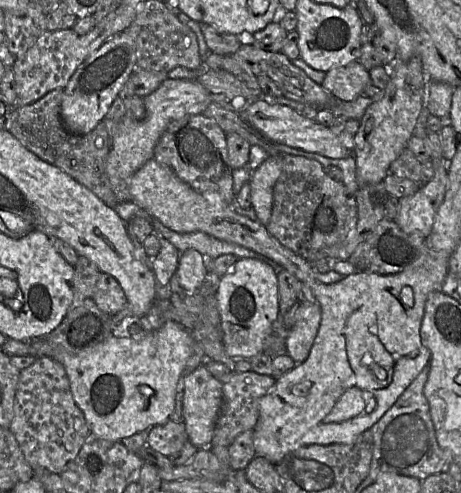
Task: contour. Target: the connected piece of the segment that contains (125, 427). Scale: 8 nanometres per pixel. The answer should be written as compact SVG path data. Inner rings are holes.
M173 320L154 331L136 336L110 335L103 342L79 354L72 354L47 337L29 341L37 357L49 357L61 363L70 381L76 405L83 412L90 433L98 438L121 442L148 427L169 420L176 403L177 387L193 352L191 333Z

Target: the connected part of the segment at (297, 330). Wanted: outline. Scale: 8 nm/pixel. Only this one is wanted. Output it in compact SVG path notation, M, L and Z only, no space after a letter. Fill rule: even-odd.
M315 302L300 304L295 323L286 339L286 353L297 363L309 356L321 321L321 307Z

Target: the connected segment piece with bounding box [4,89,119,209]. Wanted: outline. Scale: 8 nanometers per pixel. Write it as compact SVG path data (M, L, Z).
M56 89L38 101L13 108L5 130L14 136L27 150L40 159L60 168L80 184L98 196L108 207L115 208L119 201L106 172L106 160L110 150L110 137L103 121L87 134L69 132L61 119L63 89Z

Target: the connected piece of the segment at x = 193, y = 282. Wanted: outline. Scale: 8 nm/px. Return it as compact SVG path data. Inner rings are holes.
M196 250L181 252L176 274L186 293L196 293L209 277L208 259Z

